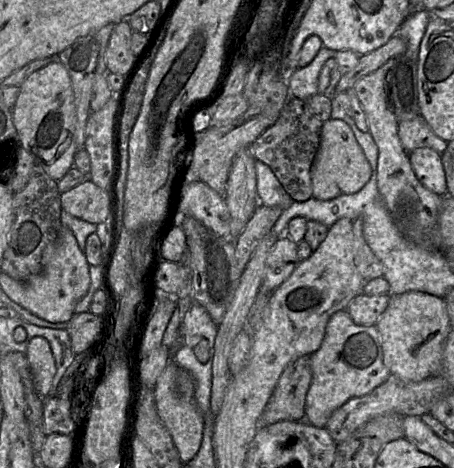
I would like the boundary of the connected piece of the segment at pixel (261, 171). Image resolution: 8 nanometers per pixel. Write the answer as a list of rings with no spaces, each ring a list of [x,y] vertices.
[[[256,160],[255,171],[260,204],[278,206],[282,210],[286,210],[294,203],[268,165]]]

